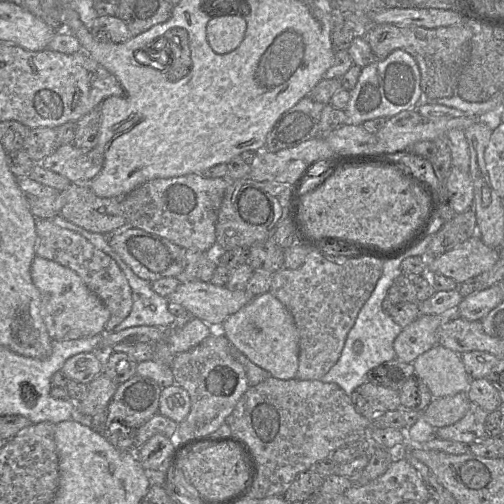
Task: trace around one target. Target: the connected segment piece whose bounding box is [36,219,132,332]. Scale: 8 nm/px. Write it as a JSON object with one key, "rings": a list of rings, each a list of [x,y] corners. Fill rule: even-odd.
{"rings":[[[37,219],[36,234],[36,255],[77,273],[87,288],[97,295],[110,311],[110,318],[105,324],[105,332],[111,332],[129,315],[132,309],[132,290],[118,264],[82,235],[61,228],[51,220]]]}

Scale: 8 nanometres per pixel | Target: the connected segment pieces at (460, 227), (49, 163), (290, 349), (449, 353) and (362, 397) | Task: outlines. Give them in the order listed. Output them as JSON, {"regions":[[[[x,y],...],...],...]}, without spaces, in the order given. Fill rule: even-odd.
{"regions":[[[[473,209],[456,214],[450,221],[432,235],[426,257],[437,257],[457,247],[477,234],[477,222]]],[[[73,143],[60,144],[41,165],[66,177],[71,183],[89,183],[103,167],[103,155],[97,147],[82,150]]],[[[270,292],[251,299],[216,330],[223,333],[234,348],[266,370],[270,376],[281,380],[296,378],[299,356],[298,329],[290,311]]],[[[441,345],[419,355],[412,362],[412,367],[433,398],[466,392],[471,380],[461,355]]],[[[367,380],[350,395],[356,411],[367,419],[400,408],[399,390]]]]}

